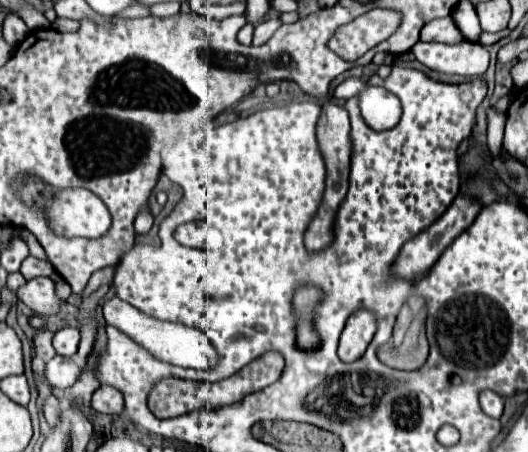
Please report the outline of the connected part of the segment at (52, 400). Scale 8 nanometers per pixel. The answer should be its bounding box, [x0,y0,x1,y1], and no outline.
[44,395,62,427]

